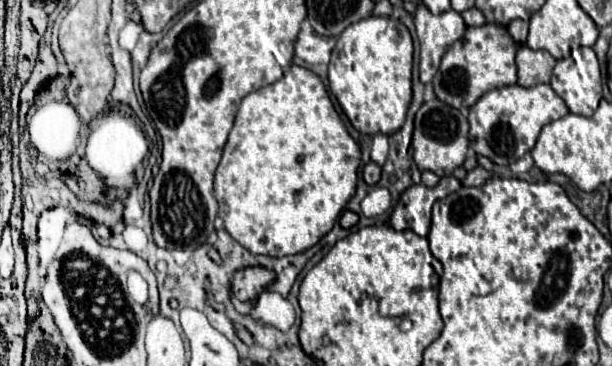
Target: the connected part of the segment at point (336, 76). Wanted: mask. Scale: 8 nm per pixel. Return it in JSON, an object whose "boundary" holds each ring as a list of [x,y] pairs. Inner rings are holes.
{"boundary":[[[368,16],[350,24],[332,50],[328,80],[330,90],[358,132],[392,136],[402,128],[412,102],[412,38],[408,28],[386,16]]]}

